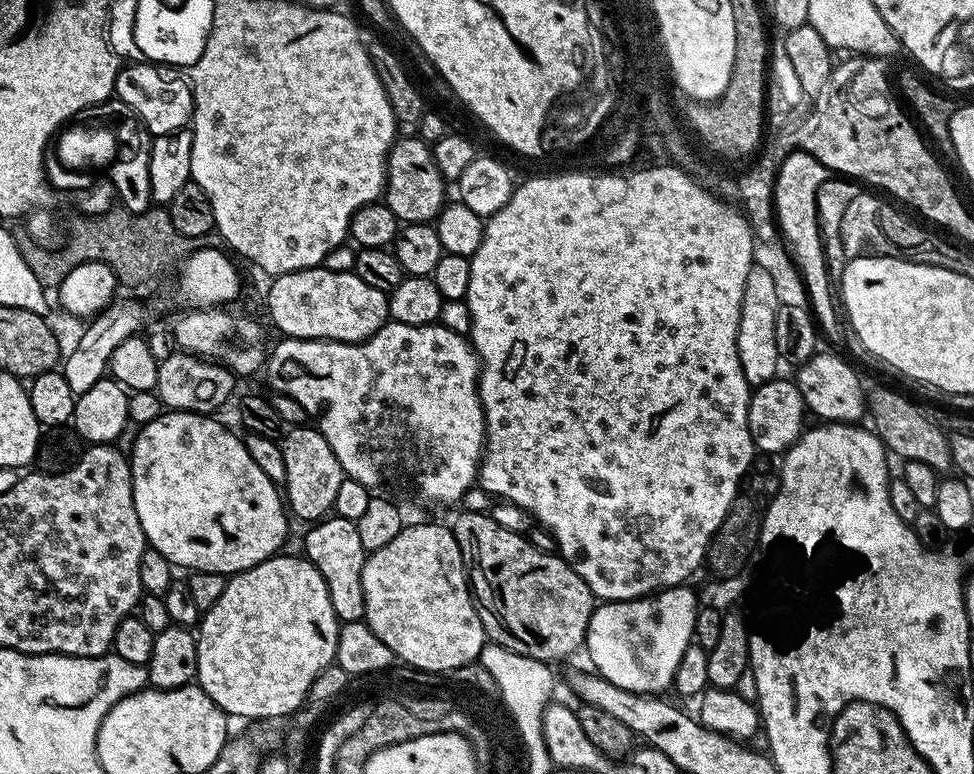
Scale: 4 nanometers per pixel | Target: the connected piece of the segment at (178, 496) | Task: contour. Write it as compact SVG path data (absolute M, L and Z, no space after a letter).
M164 410L160 416L154 418L149 424L139 429L136 441L132 444L130 451L130 463L132 466L132 493L134 494L134 510L138 510L138 522L142 522L144 539L151 547L157 548L163 556L177 569L188 568L192 572L222 572L235 574L245 572L247 568L253 568L269 560L271 556L277 555L288 536L288 520L286 515L286 504L282 499L281 489L266 474L262 474L258 462L250 458L250 450L246 450L243 439L235 436L224 424L219 424L216 418L208 414L198 412L173 412Z

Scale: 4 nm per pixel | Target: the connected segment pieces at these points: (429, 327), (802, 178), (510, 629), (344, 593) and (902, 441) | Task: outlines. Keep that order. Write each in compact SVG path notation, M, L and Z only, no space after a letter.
M389 322L380 327L377 332L369 338L369 340L363 340L361 344L343 344L340 340L293 340L291 338L280 338L277 344L271 345L266 361L266 373L268 372L268 384L273 389L271 390L276 394L283 394L294 398L294 402L298 402L298 406L304 408L305 413L309 417L316 416L315 423L320 429L320 433L326 438L326 442L330 442L330 450L334 450L334 458L338 458L338 462L342 466L345 477L349 480L357 480L362 482L362 486L366 486L370 490L380 490L383 484L389 484L392 488L405 488L408 492L413 492L418 499L424 504L456 504L468 491L471 490L472 484L477 483L480 474L480 461L484 455L484 411L480 405L480 389L478 387L478 381L480 378L480 361L476 359L476 350L472 347L468 336L459 336L454 334L454 330L444 327L443 324L437 322L435 324L427 324L426 326L406 326L405 324L397 324L395 322Z
M789 152L780 160L776 169L774 213L775 222L778 225L779 235L786 245L791 261L796 265L797 271L804 281L807 292L807 303L818 321L819 327L836 340L840 336L840 320L836 317L838 304L832 301L834 285L828 277L828 263L824 257L824 243L820 237L820 223L818 222L818 210L816 199L818 198L818 186L830 178L829 170L805 152Z
M464 512L450 524L454 538L462 550L464 571L468 578L472 599L476 602L476 613L484 627L484 635L491 643L506 646L514 654L526 654L545 662L564 660L571 652L585 647L588 627L594 607L590 586L574 574L574 570L555 551L543 552L512 528L499 524L484 512Z
M335 514L313 523L304 536L303 555L322 574L326 590L330 594L330 606L341 624L363 620L366 610L366 598L362 594L362 570L366 553L362 541L358 538L355 520L347 520Z
M869 383L866 388L866 412L870 420L872 416L871 427L893 457L901 456L901 461L904 462L926 462L926 466L930 466L938 474L953 471L948 445L949 433L943 432L914 401L907 400L902 393L895 392L892 388Z

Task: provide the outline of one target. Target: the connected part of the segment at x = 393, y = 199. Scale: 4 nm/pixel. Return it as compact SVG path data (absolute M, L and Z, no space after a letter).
M414 135L400 136L392 143L392 148L388 151L388 173L384 179L382 203L394 210L401 225L435 221L446 203L444 188L446 182L438 170L438 162L434 162L432 144L429 141Z

